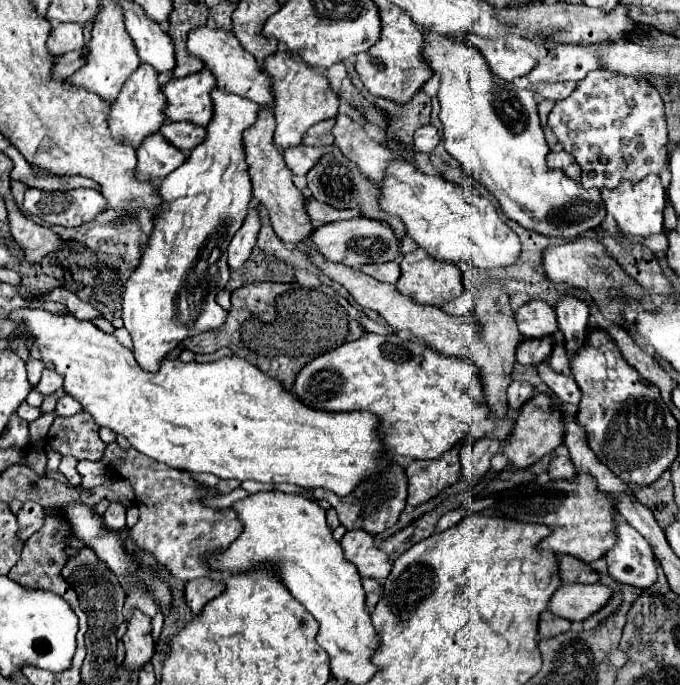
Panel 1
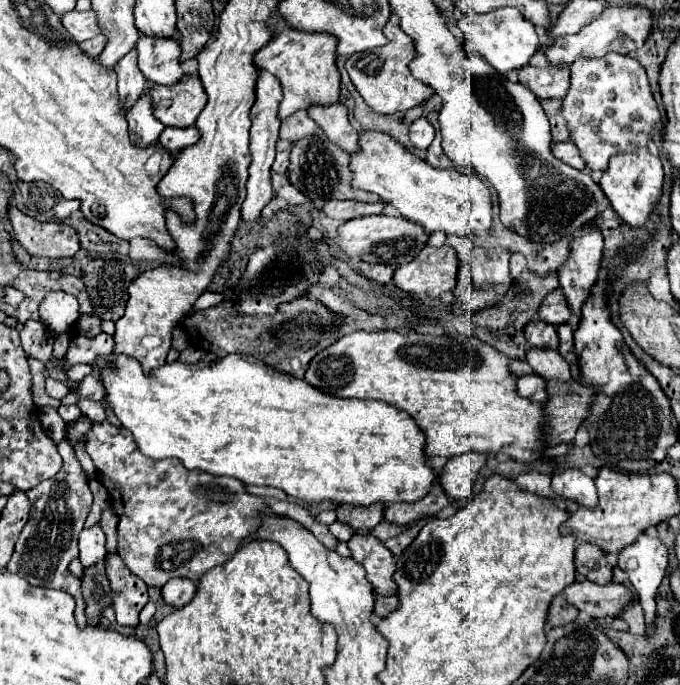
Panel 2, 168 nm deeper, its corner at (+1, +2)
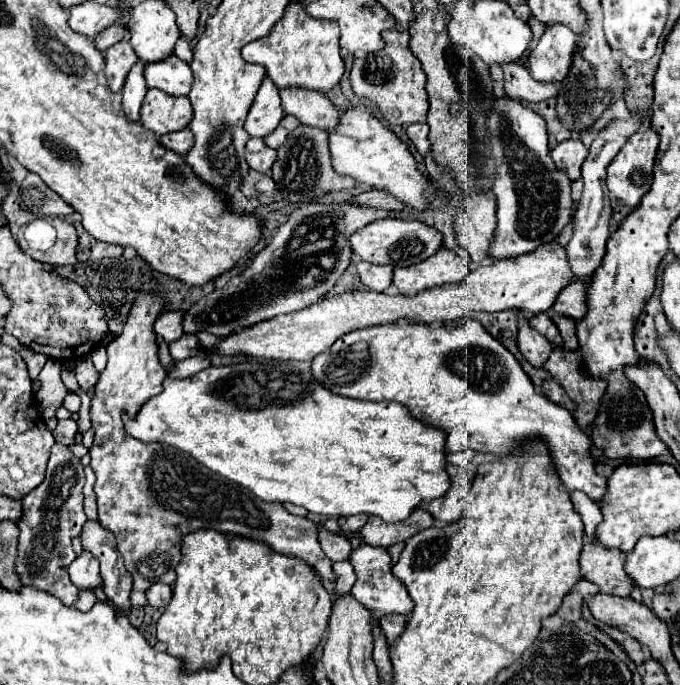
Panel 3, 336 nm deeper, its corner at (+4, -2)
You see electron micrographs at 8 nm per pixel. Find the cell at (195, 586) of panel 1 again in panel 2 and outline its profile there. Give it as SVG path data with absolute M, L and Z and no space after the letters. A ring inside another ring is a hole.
M174 578L166 582L162 588L162 600L174 608L180 608L192 600L196 592L196 584L188 578Z

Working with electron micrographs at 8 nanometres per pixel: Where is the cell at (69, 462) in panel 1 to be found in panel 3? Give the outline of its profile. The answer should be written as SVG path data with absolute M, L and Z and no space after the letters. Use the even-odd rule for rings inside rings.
M57 442L51 448L45 480L35 490L25 494L25 498L21 498L23 514L17 522L21 534L15 558L15 574L23 586L33 586L37 590L49 592L67 606L73 606L81 592L81 588L71 582L67 566L75 558L71 540L81 534L83 524L87 522L87 516L83 512L83 484L85 474L81 460L75 458L65 444Z

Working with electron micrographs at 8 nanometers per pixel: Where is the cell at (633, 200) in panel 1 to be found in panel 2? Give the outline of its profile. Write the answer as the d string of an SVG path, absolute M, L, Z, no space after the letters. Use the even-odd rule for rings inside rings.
M648 148L620 154L616 158L610 158L608 170L602 174L600 188L608 196L612 208L616 214L628 224L628 226L642 226L654 212L658 198L662 194L662 182L664 182L664 170L660 156L652 154Z

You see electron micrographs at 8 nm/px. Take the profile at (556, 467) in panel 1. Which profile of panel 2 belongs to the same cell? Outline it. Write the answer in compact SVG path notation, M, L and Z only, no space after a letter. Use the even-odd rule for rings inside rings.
M568 468L568 470L556 472L552 476L552 492L558 498L572 500L572 502L588 506L588 508L596 506L596 502L598 502L594 480L588 478L586 474L582 474L578 468Z

